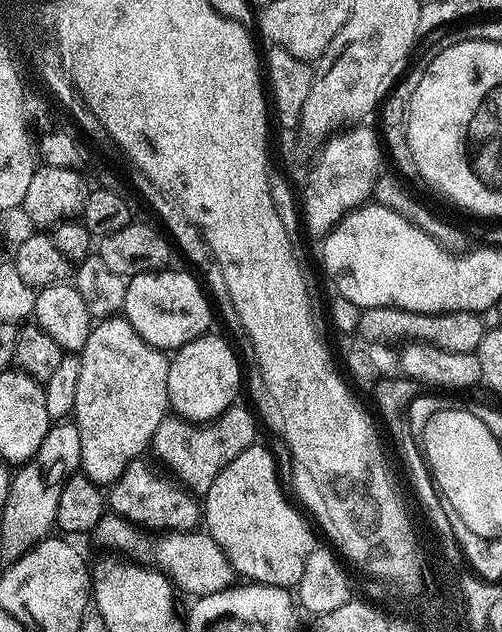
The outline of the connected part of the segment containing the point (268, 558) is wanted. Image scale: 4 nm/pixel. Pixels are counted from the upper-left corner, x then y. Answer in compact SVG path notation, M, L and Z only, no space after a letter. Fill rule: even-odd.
M261 446L243 449L243 453L211 481L211 489L203 496L203 527L226 554L238 576L246 575L245 579L254 584L293 589L303 577L315 540L309 532L306 516L285 500L277 480L277 463L272 453Z

